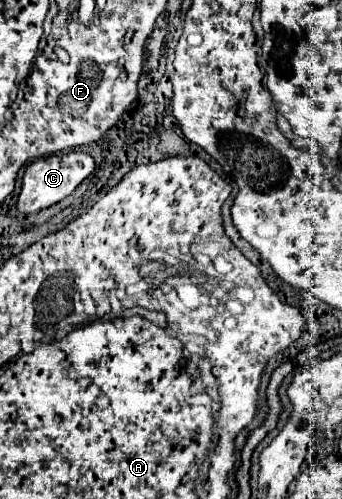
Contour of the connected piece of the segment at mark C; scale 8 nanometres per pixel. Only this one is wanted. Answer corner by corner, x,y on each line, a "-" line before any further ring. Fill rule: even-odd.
79,151
57,153
57,155
49,155
49,157
35,159
25,169
23,187
21,187
21,193
19,193
17,209
21,213
39,213
41,209
47,209
47,207
59,203
61,199
65,199
67,195
71,195
75,191
75,187
85,177
89,177
93,173
93,169
95,169
93,157
87,155
87,153
79,153

